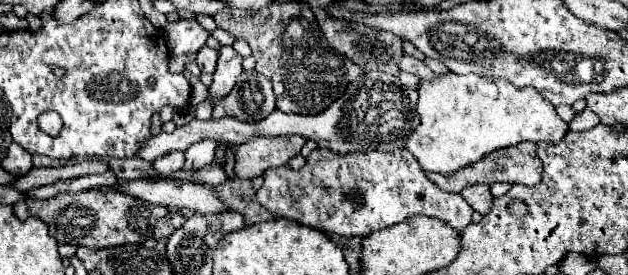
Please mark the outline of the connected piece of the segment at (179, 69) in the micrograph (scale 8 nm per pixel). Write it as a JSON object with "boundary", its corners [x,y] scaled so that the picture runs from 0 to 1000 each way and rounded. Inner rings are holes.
{"boundary":[[[296,196],[290,204],[274,204],[269,218],[269,255],[274,265],[291,265],[299,222],[311,222],[314,196]]]}

